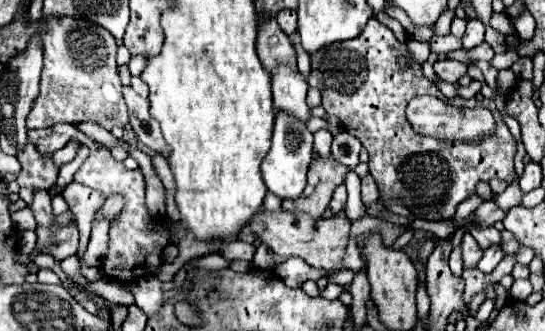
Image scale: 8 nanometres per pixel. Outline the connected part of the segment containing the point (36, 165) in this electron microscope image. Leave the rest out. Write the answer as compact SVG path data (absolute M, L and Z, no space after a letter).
M32 143L24 147L24 153L18 155L22 163L22 171L18 175L18 185L28 187L28 189L50 189L56 183L58 169L52 163L50 155L40 155Z

